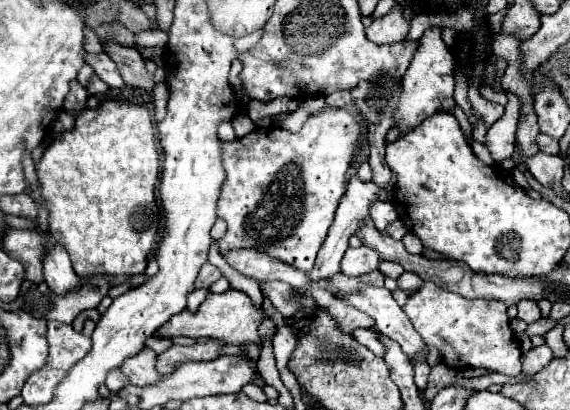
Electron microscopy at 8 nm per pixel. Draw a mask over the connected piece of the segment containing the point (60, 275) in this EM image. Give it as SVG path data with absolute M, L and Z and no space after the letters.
M58 243L52 245L44 259L44 281L48 283L50 291L60 297L72 293L78 289L78 285L82 285L82 279L72 269L66 249Z

